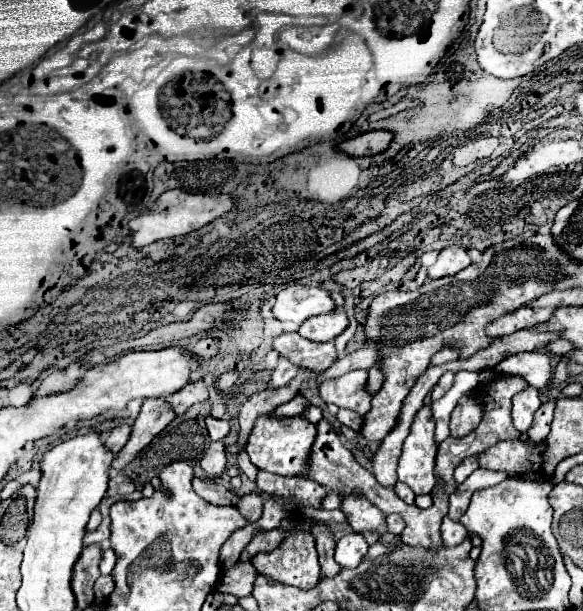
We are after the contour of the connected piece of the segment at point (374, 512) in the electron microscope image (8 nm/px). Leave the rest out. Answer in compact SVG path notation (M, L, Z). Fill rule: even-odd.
M346 495L342 501L342 511L348 515L348 521L356 533L358 531L376 531L376 533L380 533L382 543L394 543L396 539L400 539L400 535L388 533L384 513L360 495Z

